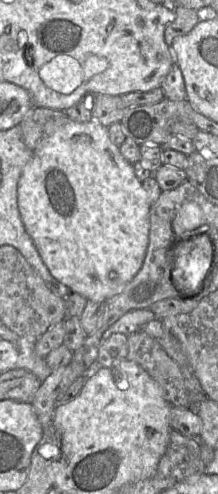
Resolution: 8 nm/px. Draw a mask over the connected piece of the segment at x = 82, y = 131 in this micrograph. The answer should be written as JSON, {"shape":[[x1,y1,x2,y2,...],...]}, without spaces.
{"shape":[[69,120,57,129,54,134,42,140,33,151,30,161,24,166,18,182,18,209,27,233,32,238,41,258,55,279,65,285,70,292,84,296,88,301,103,303,107,299,122,292,124,287,135,277,141,269,149,242,149,214,150,204,142,183,137,179,133,165,120,153,119,147,114,145,107,128,95,120,78,123]]}

